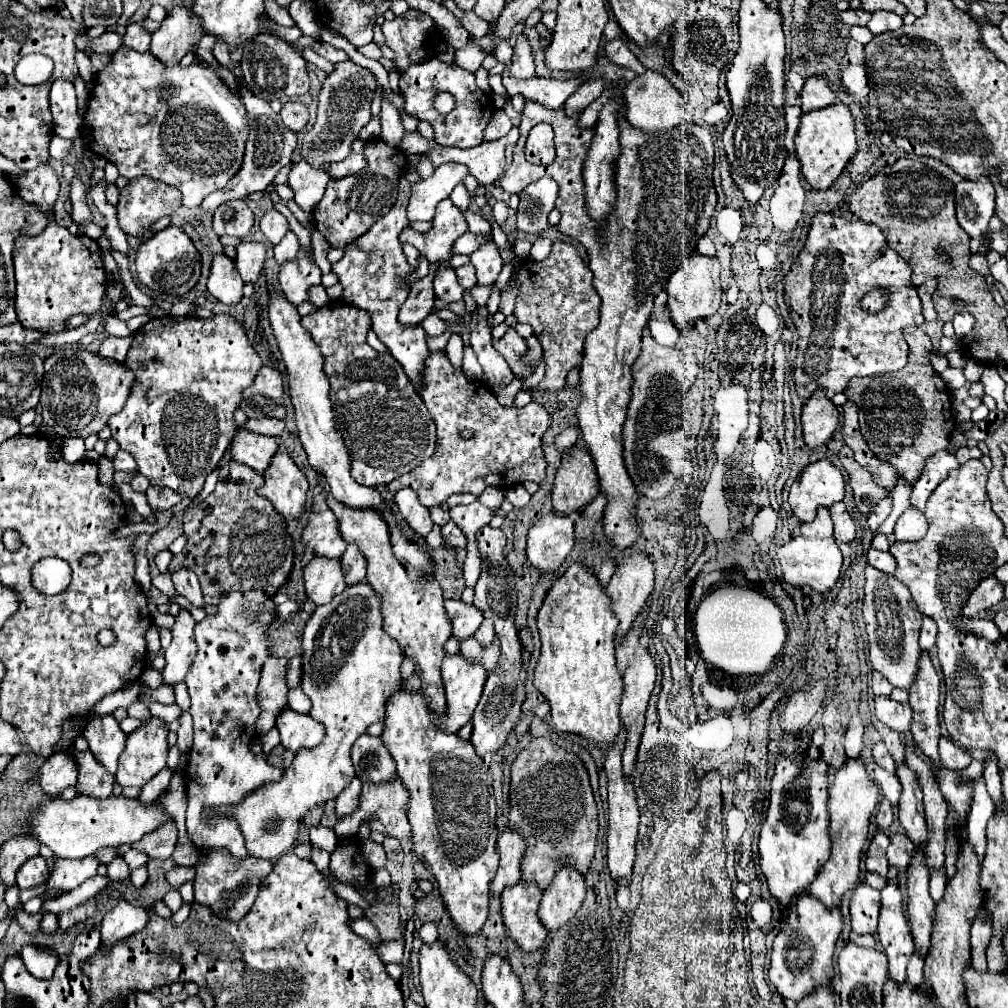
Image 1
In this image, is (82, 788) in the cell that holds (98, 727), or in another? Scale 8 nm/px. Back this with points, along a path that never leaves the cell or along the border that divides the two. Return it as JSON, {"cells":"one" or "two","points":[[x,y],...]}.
{"cells":"two","points":[[89,749],[94,754],[94,757],[101,764],[103,764],[103,766],[111,774],[115,775]]}

